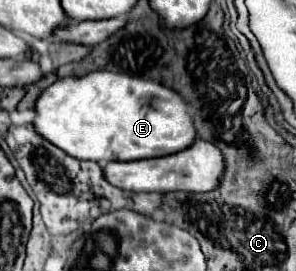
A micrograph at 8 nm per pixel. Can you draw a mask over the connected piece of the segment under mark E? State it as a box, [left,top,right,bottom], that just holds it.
[37,71,195,163]

